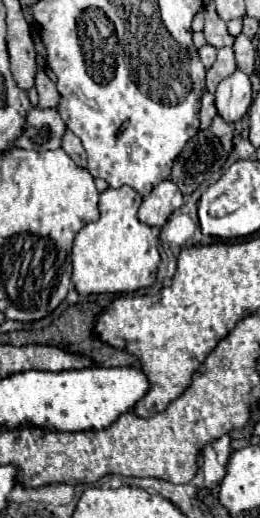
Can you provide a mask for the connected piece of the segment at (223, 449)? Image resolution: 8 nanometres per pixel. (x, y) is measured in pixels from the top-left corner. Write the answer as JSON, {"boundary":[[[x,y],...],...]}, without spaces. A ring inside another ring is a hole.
{"boundary":[[[221,436],[215,444],[213,444],[213,448],[215,448],[215,452],[217,452],[217,460],[219,460],[219,464],[227,464],[227,460],[229,460],[229,456],[231,456],[231,444],[229,444],[229,436]]]}

